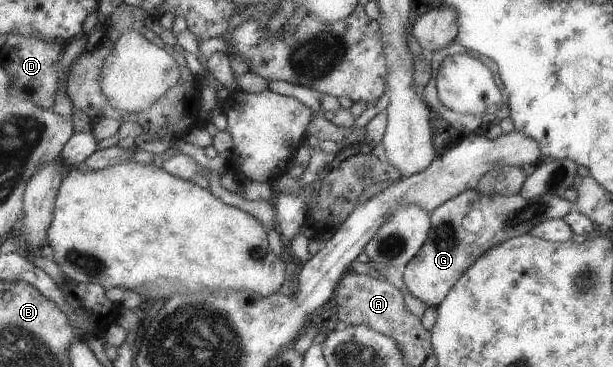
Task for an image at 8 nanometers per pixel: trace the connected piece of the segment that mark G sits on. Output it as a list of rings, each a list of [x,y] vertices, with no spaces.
[[[465,187],[459,195],[443,201],[429,212],[427,238],[401,270],[407,293],[419,298],[427,307],[437,307],[444,302],[445,295],[448,295],[461,275],[491,247],[528,234],[533,227],[547,219],[564,217],[571,206],[569,201],[549,195],[549,192],[541,197],[524,199],[518,194],[485,194],[473,187]]]

